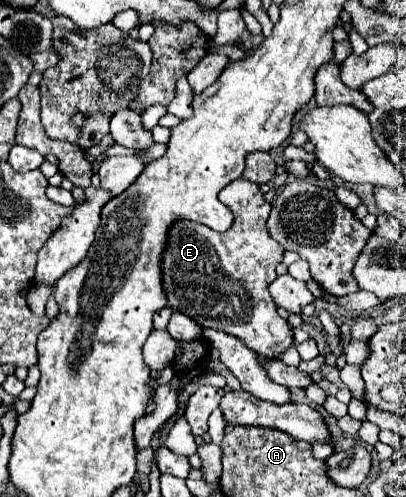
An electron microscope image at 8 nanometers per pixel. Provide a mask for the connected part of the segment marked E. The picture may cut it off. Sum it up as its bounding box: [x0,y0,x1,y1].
[162,177,292,359]

